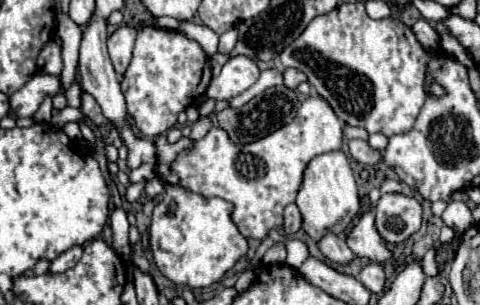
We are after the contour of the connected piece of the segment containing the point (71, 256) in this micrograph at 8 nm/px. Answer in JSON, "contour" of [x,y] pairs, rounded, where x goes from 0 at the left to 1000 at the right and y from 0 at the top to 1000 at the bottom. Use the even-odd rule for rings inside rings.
{"contour":[[[156,803],[148,810],[144,823],[135,823],[131,836],[123,836],[115,856],[106,856],[106,875],[102,875],[102,895],[119,895],[119,889],[140,889],[148,875],[156,875],[156,862],[165,856],[173,830],[173,803]]]}

